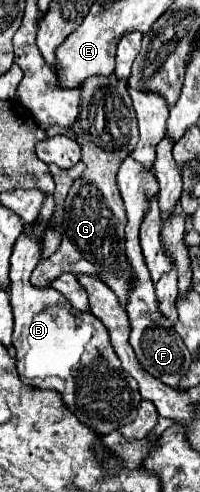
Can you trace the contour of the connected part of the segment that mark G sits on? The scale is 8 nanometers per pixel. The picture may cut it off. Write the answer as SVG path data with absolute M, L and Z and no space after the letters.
M114 73L112 77L90 77L80 85L80 97L94 97L94 107L82 101L80 126L73 124L75 140L82 147L82 161L86 171L72 183L64 203L64 223L62 223L62 245L48 259L42 259L34 273L34 287L48 287L58 275L102 275L102 281L118 295L122 307L126 307L126 295L132 287L132 269L124 255L124 225L126 213L120 201L120 191L116 185L116 173L124 155L128 155L138 141L136 115L132 113L132 101L128 95L126 81L120 81Z

